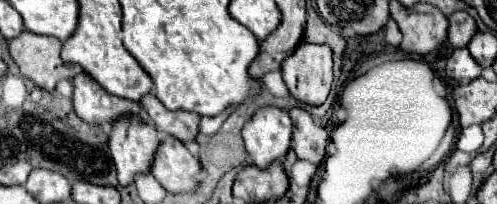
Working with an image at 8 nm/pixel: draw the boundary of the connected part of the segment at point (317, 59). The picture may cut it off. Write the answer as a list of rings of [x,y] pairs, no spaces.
[[[300,42],[282,62],[288,92],[304,104],[322,104],[332,86],[332,52],[320,44]]]

